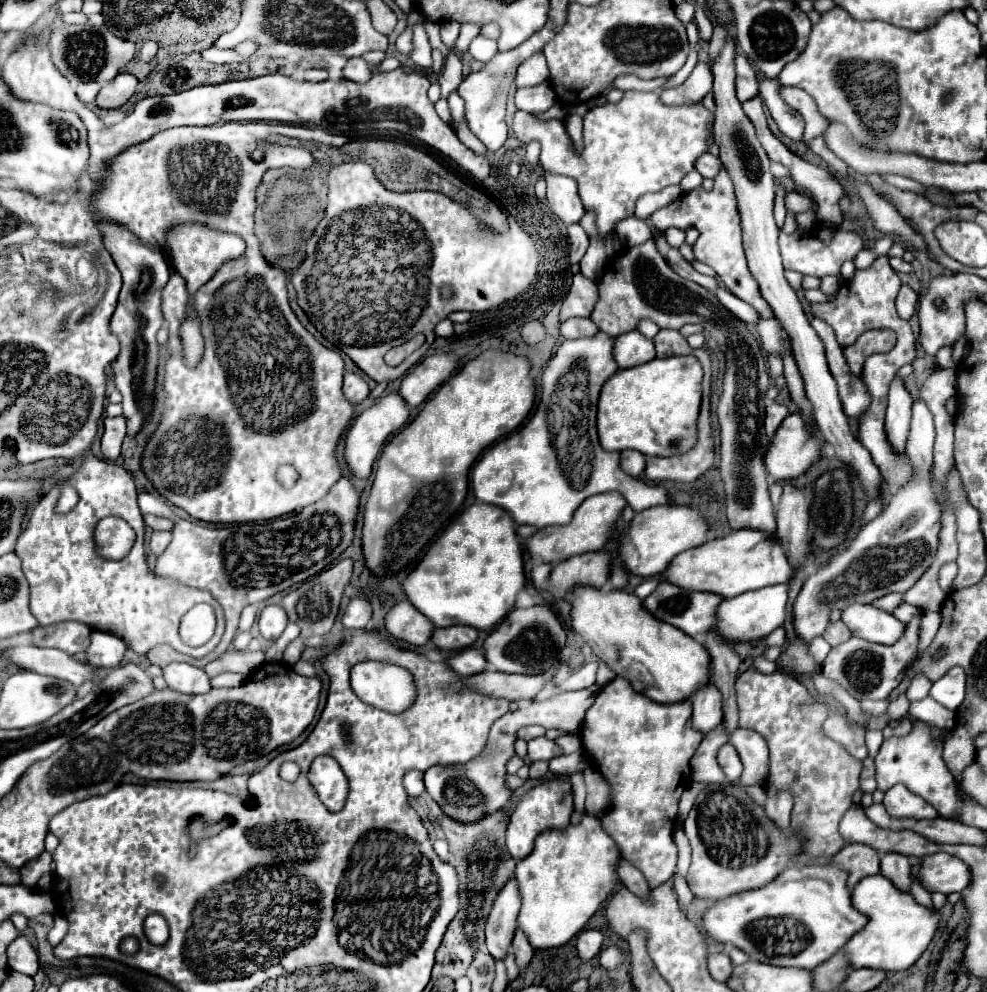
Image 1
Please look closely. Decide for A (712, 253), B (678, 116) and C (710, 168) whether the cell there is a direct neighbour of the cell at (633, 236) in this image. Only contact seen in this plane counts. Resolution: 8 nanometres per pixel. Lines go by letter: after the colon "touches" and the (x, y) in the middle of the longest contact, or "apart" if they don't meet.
A: touches (650, 226)
B: touches (620, 220)
C: apart

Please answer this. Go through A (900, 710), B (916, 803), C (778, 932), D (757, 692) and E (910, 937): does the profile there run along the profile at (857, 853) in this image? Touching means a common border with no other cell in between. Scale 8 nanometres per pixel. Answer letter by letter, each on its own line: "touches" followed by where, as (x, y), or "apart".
A: apart
B: apart
C: touches (844, 871)
D: touches (839, 849)
E: touches (864, 877)

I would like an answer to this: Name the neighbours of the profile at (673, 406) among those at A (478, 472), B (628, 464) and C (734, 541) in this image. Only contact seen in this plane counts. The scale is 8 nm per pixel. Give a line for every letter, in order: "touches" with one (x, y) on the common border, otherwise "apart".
A: touches (595, 418)
B: touches (634, 450)
C: apart

